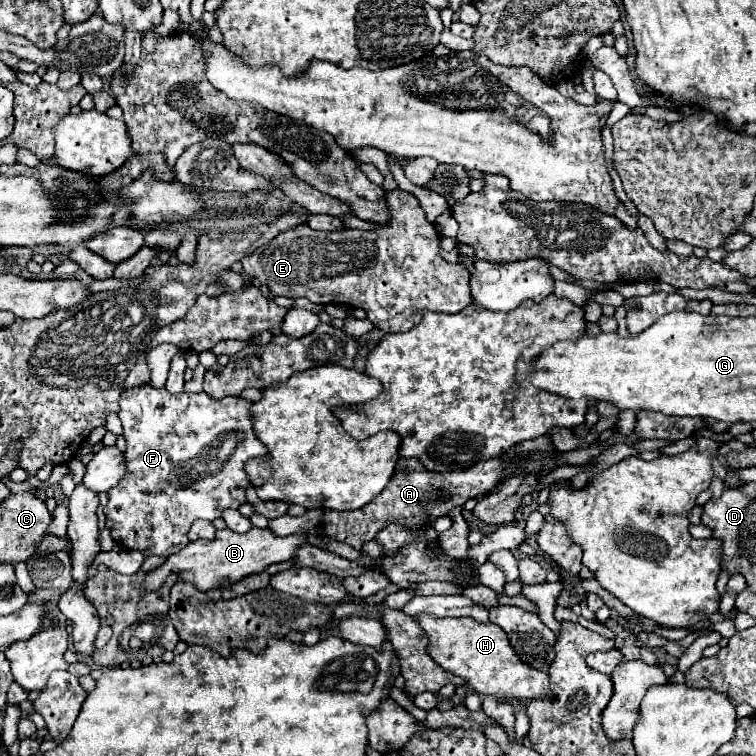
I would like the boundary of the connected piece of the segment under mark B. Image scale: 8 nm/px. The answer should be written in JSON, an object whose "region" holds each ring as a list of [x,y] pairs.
{"region":[[[251,527],[247,533],[235,533],[228,528],[217,530],[216,538],[213,541],[205,541],[205,539],[191,541],[181,551],[169,555],[161,567],[149,571],[145,577],[145,589],[149,589],[149,591],[161,589],[165,579],[171,575],[171,571],[177,571],[179,579],[195,585],[199,591],[217,589],[223,583],[233,585],[247,575],[265,571],[273,563],[289,561],[295,555],[297,547],[301,543],[305,543],[305,537],[307,537],[305,533],[279,537],[279,535],[273,535],[269,529],[259,529],[259,527]]]}

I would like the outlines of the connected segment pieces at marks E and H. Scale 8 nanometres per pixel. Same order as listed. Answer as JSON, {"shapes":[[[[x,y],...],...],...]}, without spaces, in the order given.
{"shapes":[[[[393,189],[385,195],[385,205],[389,207],[389,223],[377,225],[375,229],[339,229],[339,231],[315,231],[301,223],[293,229],[279,233],[271,243],[247,255],[241,263],[251,279],[259,279],[273,295],[285,297],[307,297],[313,303],[349,303],[351,307],[361,307],[377,329],[385,333],[409,331],[423,319],[423,311],[447,311],[459,313],[463,307],[471,305],[469,293],[469,271],[461,263],[449,263],[439,255],[439,233],[433,223],[427,221],[427,213],[415,195]]],[[[431,615],[417,617],[417,623],[429,635],[429,655],[437,661],[437,665],[465,679],[465,683],[475,693],[483,697],[493,695],[499,701],[507,701],[509,697],[517,701],[529,701],[529,699],[541,699],[541,697],[555,699],[549,687],[547,673],[535,667],[529,667],[527,663],[521,663],[521,659],[517,659],[517,653],[513,653],[509,635],[505,635],[501,627],[493,623],[479,623],[469,617],[439,619]]]]}

